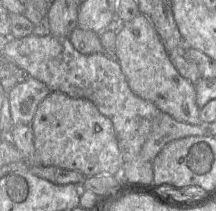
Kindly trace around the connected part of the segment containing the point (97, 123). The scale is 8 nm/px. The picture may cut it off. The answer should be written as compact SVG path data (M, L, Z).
M51 91L38 105L31 122L36 163L81 172L85 177L95 175L120 176L123 159L111 120L102 115L88 99L71 98L60 91Z

